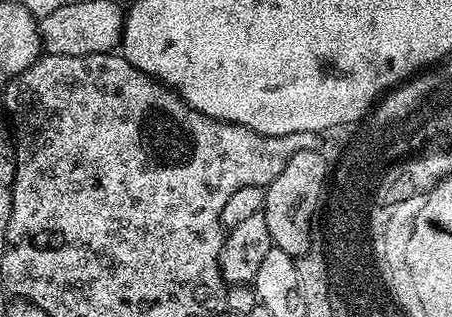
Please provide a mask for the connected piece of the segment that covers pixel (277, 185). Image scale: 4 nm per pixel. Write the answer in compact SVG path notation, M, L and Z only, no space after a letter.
M321 150L301 151L296 153L280 169L280 173L266 187L266 206L264 214L268 221L268 233L270 242L275 247L284 249L284 253L301 257L308 253L312 242L310 230L316 225L316 219L312 216L314 203L318 200L318 190L322 183L323 172L328 168L328 161L321 155Z

